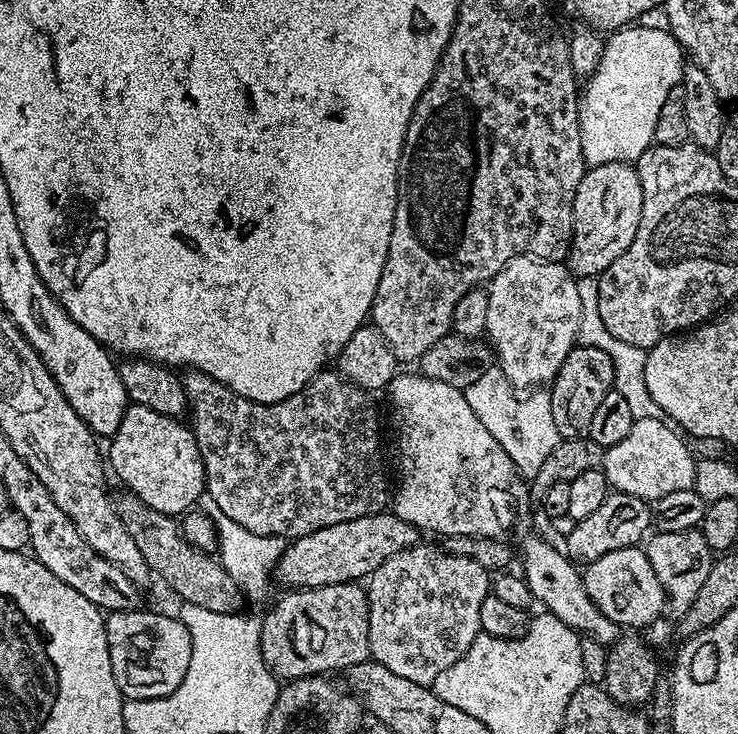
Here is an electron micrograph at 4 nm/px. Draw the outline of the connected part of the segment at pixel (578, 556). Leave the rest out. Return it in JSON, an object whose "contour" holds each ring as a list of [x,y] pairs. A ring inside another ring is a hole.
{"contour":[[[625,492],[609,494],[587,518],[575,521],[571,525],[568,537],[562,543],[563,551],[569,560],[577,566],[593,564],[602,554],[610,554],[614,550],[637,547],[649,535],[650,525],[653,523],[653,509],[649,501],[634,498]]]}

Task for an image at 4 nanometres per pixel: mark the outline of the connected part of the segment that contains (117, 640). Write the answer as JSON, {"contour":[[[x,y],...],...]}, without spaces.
{"contour":[[[112,612],[107,617],[108,649],[110,650],[110,666],[114,670],[116,684],[120,687],[120,695],[130,700],[153,700],[169,696],[186,678],[186,666],[190,666],[190,634],[186,626],[175,615],[159,616],[156,612]]]}

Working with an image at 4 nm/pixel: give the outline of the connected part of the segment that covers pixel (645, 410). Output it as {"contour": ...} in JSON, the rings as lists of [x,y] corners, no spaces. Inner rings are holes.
{"contour":[[[579,277],[576,281],[578,286],[578,296],[581,299],[582,314],[579,318],[579,334],[577,343],[579,345],[594,346],[609,354],[611,365],[614,366],[614,390],[622,394],[622,398],[629,403],[630,414],[633,419],[641,420],[642,418],[658,418],[664,420],[664,411],[653,398],[646,388],[645,380],[645,358],[647,351],[633,344],[622,342],[621,339],[614,338],[610,330],[606,330],[603,325],[602,316],[599,313],[598,305],[598,278],[597,277]]]}

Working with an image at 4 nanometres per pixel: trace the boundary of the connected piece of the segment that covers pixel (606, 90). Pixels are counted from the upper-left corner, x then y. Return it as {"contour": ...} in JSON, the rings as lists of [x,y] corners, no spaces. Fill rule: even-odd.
{"contour":[[[625,26],[619,30],[613,31],[611,35],[604,41],[604,49],[602,50],[602,58],[598,62],[598,66],[594,70],[592,76],[587,77],[585,86],[578,96],[580,105],[580,141],[582,142],[582,154],[584,155],[585,165],[602,166],[606,162],[635,162],[654,144],[654,126],[658,126],[658,114],[662,110],[662,102],[666,102],[666,94],[670,94],[670,90],[677,87],[681,83],[682,73],[685,66],[686,56],[682,51],[679,42],[672,37],[671,31],[667,27],[661,28],[636,28],[640,26]]]}

